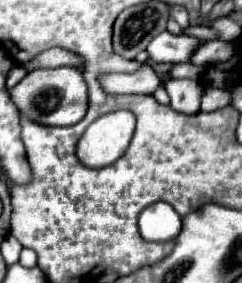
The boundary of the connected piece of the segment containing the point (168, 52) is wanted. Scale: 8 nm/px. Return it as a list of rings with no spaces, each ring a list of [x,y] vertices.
[[[164,31],[150,41],[146,51],[156,63],[184,63],[188,61],[192,49],[196,49],[196,43],[200,43],[200,39],[190,35],[170,35]]]

